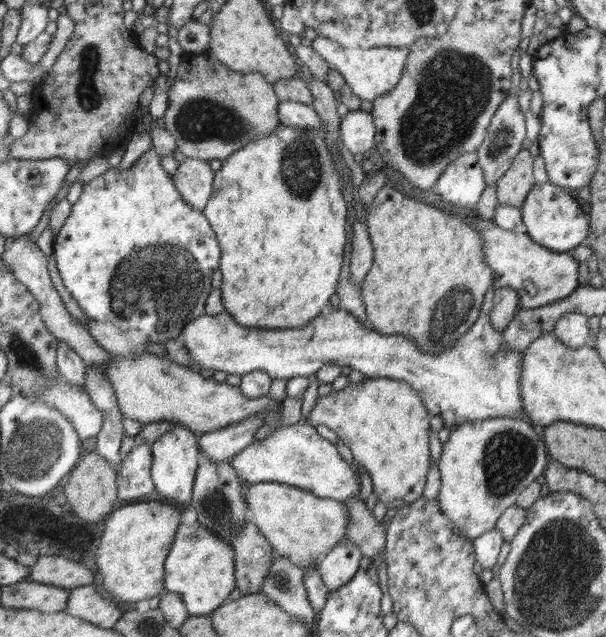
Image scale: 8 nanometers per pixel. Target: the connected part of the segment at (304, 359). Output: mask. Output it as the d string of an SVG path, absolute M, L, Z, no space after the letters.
M493 287L487 291L477 321L456 342L439 353L430 354L422 352L417 344L409 337L401 334L382 334L372 328L366 328L348 311L337 306L327 305L321 313L317 314L308 324L300 328L265 329L250 328L239 325L227 311L217 315L203 314L190 321L179 336L184 346L189 350L193 361L197 362L199 371L201 367L224 371L226 374L243 376L249 372L261 370L272 379L288 379L292 377L305 377L316 374L320 367L327 364L347 365L352 370L360 371L364 377L386 377L405 381L409 384L424 403L429 415L439 415L444 427L453 429L459 424L477 420L495 419L496 417L525 417L524 405L521 397L520 375L522 370L522 354L515 352L500 352L504 345L502 331L497 331L490 320L490 311L494 301Z

